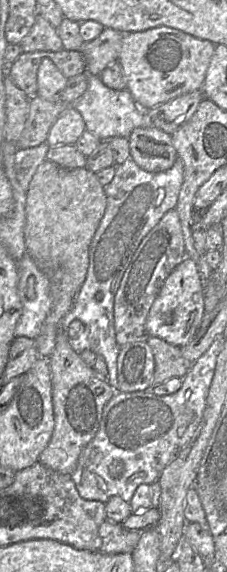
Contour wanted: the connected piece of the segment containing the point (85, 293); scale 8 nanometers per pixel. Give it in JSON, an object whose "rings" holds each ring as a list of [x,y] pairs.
{"rings":[[[178,157],[171,168],[162,172],[147,172],[142,170],[130,158],[124,163],[116,166],[112,181],[104,186],[106,209],[89,245],[89,264],[86,278],[71,309],[58,323],[58,332],[66,332],[73,320],[82,322],[83,331],[79,332],[76,338],[70,338],[69,344],[78,354],[81,354],[84,350],[91,350],[95,352],[97,356],[102,356],[108,369],[107,381],[114,389],[117,388],[117,358],[121,349],[115,338],[114,297],[126,267],[142,239],[159,222],[167,211],[176,207],[182,183],[183,164]]]}

